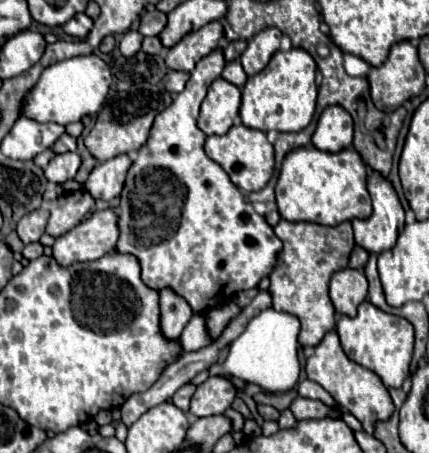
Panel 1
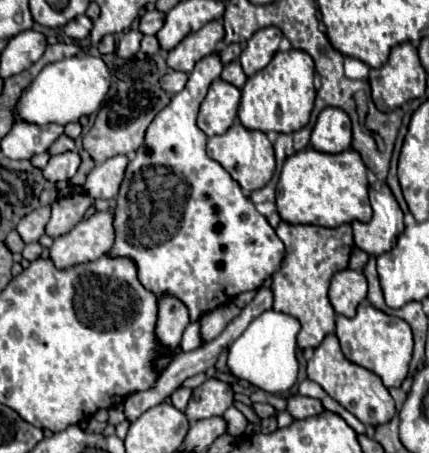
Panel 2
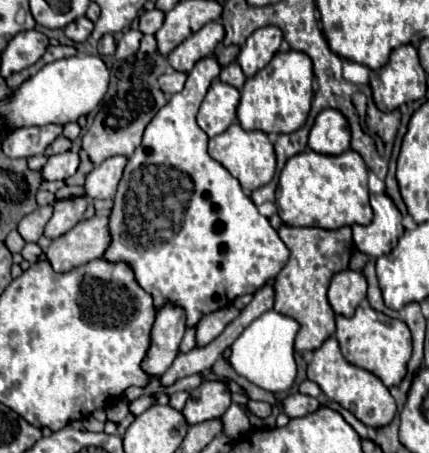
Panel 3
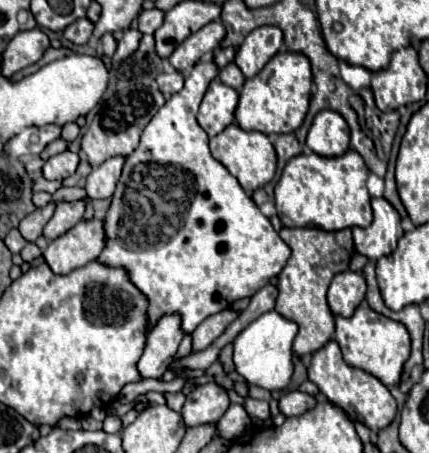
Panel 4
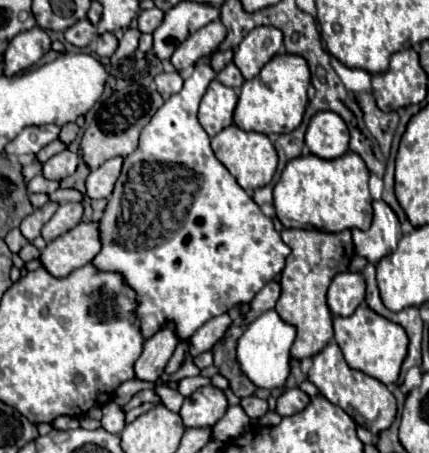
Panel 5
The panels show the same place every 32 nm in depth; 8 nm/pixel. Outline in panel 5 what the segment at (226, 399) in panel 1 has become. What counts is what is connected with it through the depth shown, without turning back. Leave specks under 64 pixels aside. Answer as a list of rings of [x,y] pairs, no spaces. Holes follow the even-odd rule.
[[[208,384],[184,400],[180,418],[186,428],[212,428],[224,416],[226,408],[228,402],[224,392]]]

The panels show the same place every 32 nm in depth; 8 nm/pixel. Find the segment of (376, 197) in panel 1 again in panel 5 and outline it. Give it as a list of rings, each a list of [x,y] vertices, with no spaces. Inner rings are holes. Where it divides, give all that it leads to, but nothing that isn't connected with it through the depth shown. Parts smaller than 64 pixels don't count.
[[[382,200],[374,202],[374,222],[370,230],[352,230],[356,254],[366,258],[370,264],[378,264],[396,250],[400,240],[400,222],[388,204]]]

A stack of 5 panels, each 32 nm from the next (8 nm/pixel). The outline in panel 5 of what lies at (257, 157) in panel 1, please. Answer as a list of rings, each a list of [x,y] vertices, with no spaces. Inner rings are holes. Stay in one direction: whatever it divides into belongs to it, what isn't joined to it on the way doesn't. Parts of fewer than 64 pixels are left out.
[[[236,124],[224,128],[220,134],[212,138],[212,150],[248,194],[252,194],[256,188],[266,186],[272,180],[278,166],[278,154],[270,138],[258,132],[244,132]]]

